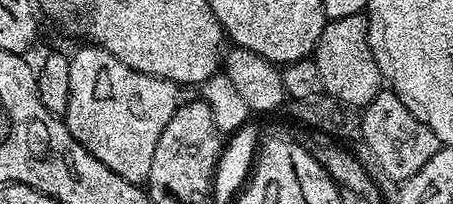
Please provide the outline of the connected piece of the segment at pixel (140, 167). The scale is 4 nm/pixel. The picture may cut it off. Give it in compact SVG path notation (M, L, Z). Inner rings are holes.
M88 43L83 47L70 57L70 103L62 120L70 135L98 163L106 163L114 175L143 186L150 175L154 147L158 147L166 123L170 123L176 106L181 104L181 90L172 81L126 67L99 45Z

